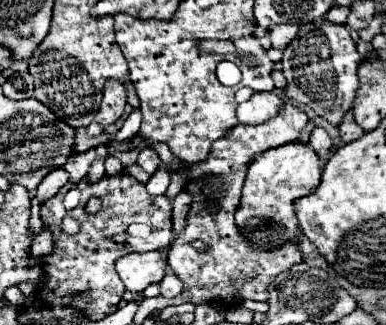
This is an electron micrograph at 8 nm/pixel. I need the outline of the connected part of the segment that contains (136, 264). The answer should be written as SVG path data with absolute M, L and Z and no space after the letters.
M137 252L117 260L119 278L129 292L143 292L149 284L161 282L165 266L161 252Z

